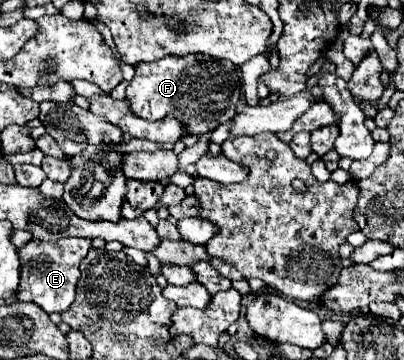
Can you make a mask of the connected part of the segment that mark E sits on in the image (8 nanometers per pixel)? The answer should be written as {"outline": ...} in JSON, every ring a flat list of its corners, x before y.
{"outline":[[66,238,66,240,30,240,24,248,20,248,20,260,22,260,22,278,16,292,16,298,20,302,34,302,44,312,64,312,74,302,76,282,80,278,80,262,90,250,90,240,82,238]]}

